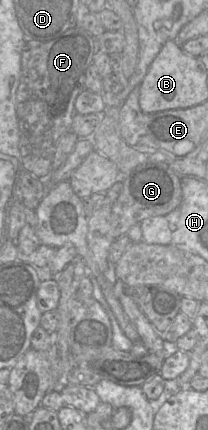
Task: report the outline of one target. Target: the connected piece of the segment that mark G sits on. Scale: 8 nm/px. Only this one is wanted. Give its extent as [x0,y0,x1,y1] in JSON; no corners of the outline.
[87,163,182,285]

